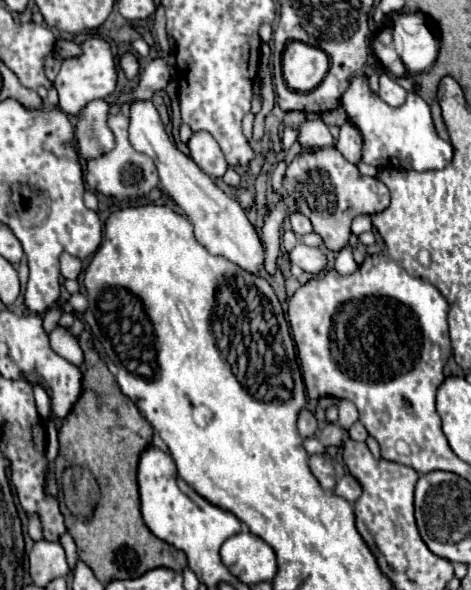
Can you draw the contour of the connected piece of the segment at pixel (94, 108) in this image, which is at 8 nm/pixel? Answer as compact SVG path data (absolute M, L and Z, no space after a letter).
M94 100L82 110L80 122L76 126L74 144L80 148L84 160L96 158L112 150L114 146L114 134L106 124L108 108L110 106L106 104L106 100Z

